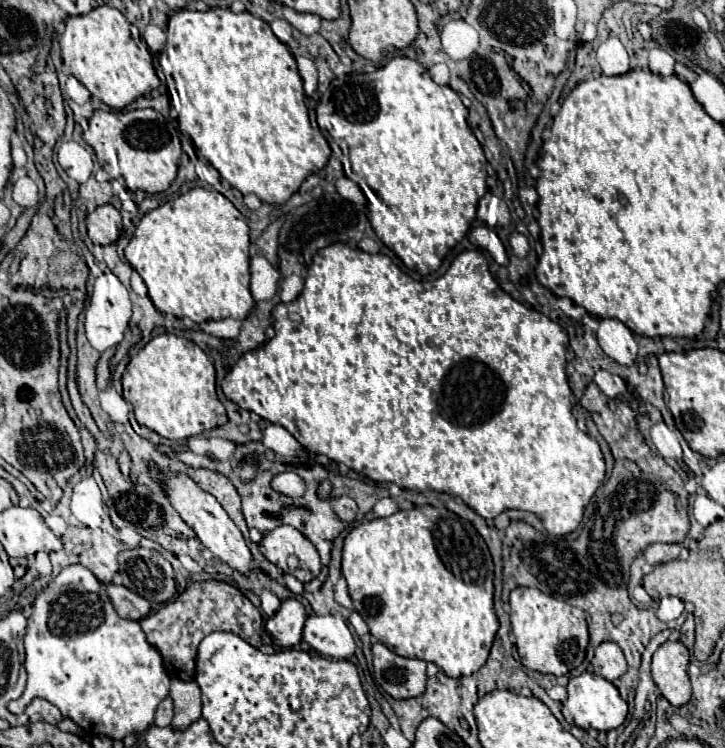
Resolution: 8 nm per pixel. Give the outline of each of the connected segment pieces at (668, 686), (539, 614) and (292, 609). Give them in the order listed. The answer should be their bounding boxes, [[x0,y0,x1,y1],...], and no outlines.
[[652,642,692,706],[510,588,588,676],[266,598,306,648]]

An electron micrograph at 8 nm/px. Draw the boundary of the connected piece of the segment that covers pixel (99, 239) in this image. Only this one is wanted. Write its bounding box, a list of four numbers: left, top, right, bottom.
[86,204,122,244]

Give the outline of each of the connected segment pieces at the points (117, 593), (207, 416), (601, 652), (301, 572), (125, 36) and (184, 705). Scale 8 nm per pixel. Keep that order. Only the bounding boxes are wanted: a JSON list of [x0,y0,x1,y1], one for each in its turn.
[[108,586,150,620],[122,334,228,440],[592,642,626,680],[262,526,322,584],[60,6,160,110],[168,680,200,730]]

